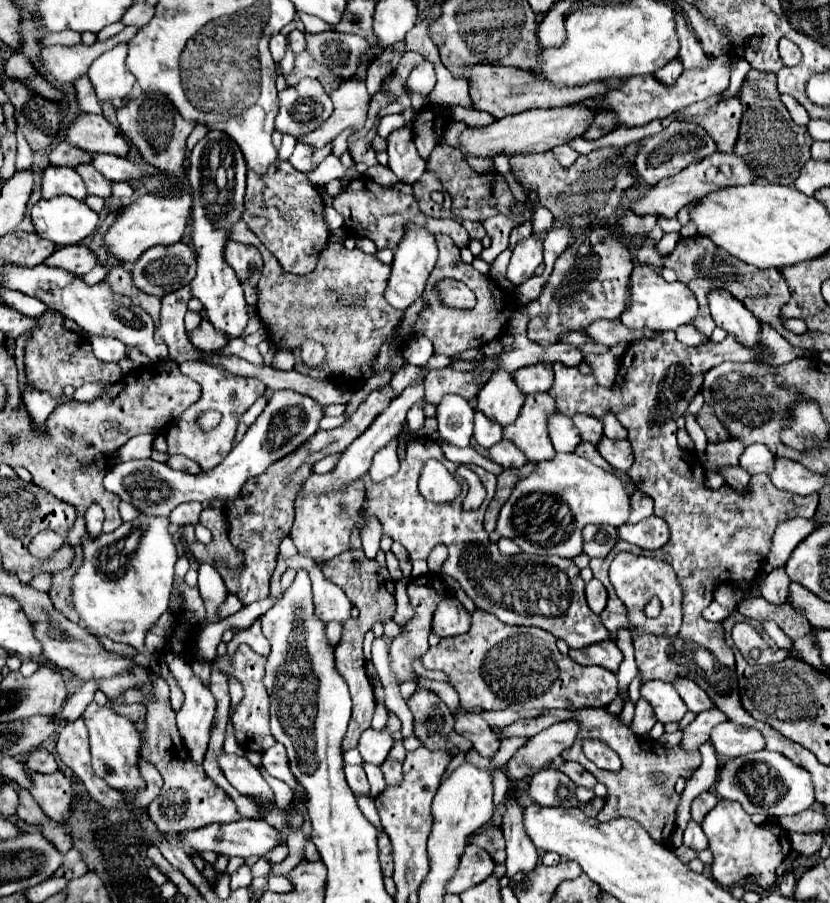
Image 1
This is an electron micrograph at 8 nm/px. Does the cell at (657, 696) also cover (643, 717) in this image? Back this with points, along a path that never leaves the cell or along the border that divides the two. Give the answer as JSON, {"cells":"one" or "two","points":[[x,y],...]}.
{"cells":"two","points":[[640,698],[647,700],[648,704],[652,706],[657,721]]}

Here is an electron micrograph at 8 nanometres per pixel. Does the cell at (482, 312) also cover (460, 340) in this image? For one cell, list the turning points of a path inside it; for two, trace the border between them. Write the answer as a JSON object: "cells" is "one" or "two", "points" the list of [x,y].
{"cells":"one","points":[[468,325]]}

